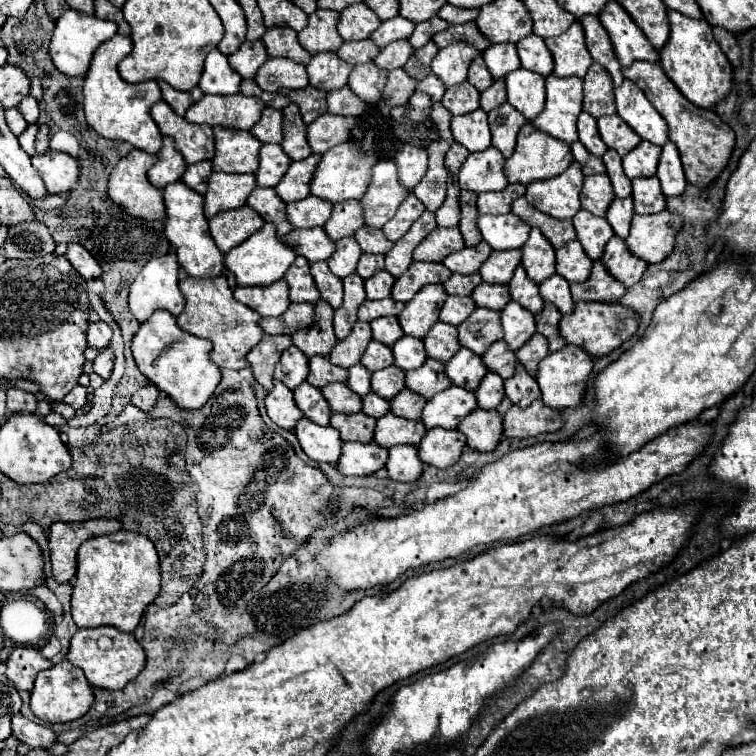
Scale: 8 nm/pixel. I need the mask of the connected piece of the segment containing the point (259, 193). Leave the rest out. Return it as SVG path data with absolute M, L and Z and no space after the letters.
M273 188L253 190L251 196L247 198L247 206L257 210L265 222L273 222L277 226L279 236L285 236L287 232L293 230L293 226L287 220L287 214L285 214L287 204L277 196L277 192Z

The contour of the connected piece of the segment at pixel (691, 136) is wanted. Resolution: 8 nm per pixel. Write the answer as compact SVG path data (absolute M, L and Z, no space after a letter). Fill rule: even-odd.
M633 62L631 68L623 68L623 76L633 80L655 106L655 110L665 118L669 126L671 142L677 144L681 152L681 162L685 168L685 178L689 184L705 188L723 172L729 156L735 148L735 134L727 122L723 122L713 110L703 110L685 100L685 96L675 88L659 64Z

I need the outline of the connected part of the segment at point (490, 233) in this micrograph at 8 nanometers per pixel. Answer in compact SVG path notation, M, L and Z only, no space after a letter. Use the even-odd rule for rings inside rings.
M509 212L501 216L481 216L479 230L493 250L511 250L521 248L527 242L531 226Z

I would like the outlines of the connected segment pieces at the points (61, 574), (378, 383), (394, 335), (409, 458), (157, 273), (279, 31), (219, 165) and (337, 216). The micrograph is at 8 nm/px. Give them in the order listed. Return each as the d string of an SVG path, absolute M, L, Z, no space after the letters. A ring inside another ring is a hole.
M87 520L87 522L55 522L49 528L51 546L51 568L57 582L71 582L77 572L77 550L79 546L95 536L111 534L121 530L119 520Z
M389 366L389 368L383 368L379 372L373 372L371 388L381 398L391 400L405 388L405 372L397 366Z
M395 316L377 318L375 322L371 322L371 328L373 328L373 340L387 344L387 346L393 346L399 338L403 338L401 324Z
M393 446L387 460L389 478L399 482L413 482L423 474L423 462L419 460L417 446Z
M175 254L153 258L143 266L129 292L129 308L139 322L145 322L159 308L175 316L183 312L185 298L179 290L179 262Z
M269 28L261 38L269 56L287 56L299 64L309 64L313 58L297 40L297 32L291 28Z
M215 126L215 172L257 172L261 142L245 130Z
M347 200L347 202L335 204L333 214L323 228L329 234L329 238L337 242L341 238L353 236L361 226L365 226L361 202L359 200Z

